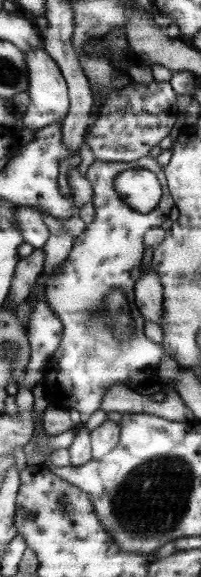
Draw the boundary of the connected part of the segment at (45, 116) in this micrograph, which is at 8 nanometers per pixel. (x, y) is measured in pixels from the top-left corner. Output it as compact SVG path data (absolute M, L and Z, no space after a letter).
M42 46L41 48L31 48L25 53L25 58L29 68L28 93L30 95L30 104L19 126L37 131L51 124L64 122L66 115L69 114L71 100L69 99L68 82L61 72L61 68L57 65L57 61Z

